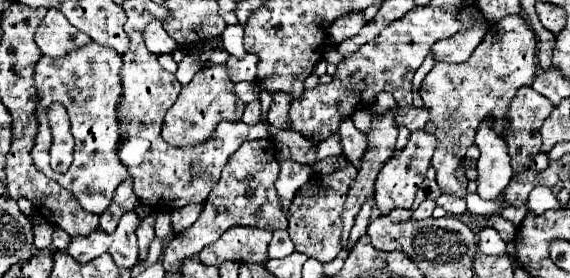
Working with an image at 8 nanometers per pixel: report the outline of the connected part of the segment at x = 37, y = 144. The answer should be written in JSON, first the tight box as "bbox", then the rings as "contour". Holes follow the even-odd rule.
{"bbox":[32,42,128,214],"contour":[[[96,42],[74,50],[66,56],[52,58],[42,56],[34,70],[34,82],[38,88],[38,104],[36,104],[36,118],[38,118],[38,134],[32,148],[34,166],[44,172],[48,178],[56,180],[60,186],[70,190],[74,198],[86,212],[102,214],[116,190],[116,186],[128,176],[126,168],[120,164],[116,156],[116,142],[120,138],[118,132],[118,118],[116,118],[116,102],[122,96],[122,84],[118,70],[122,68],[122,58],[112,48],[104,48]],[[50,102],[62,102],[68,110],[72,120],[72,136],[74,136],[74,162],[66,174],[58,174],[50,168],[48,150],[52,144],[50,126],[46,122],[46,108]]]}

